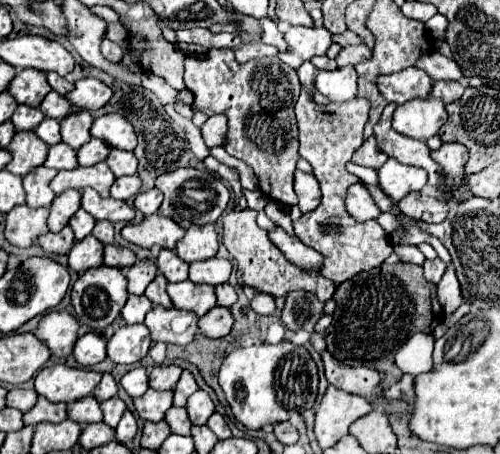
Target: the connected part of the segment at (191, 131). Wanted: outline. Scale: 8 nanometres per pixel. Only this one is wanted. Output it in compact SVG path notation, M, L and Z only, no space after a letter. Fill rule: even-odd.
M175 104L165 106L166 113L185 131L189 148L195 154L196 158L203 161L210 155L209 149L205 146L200 129L196 127L190 119L187 119L174 111Z

